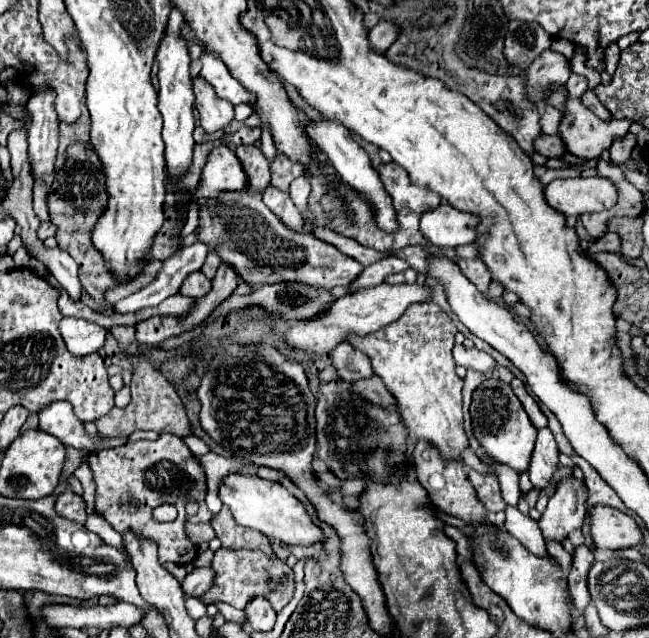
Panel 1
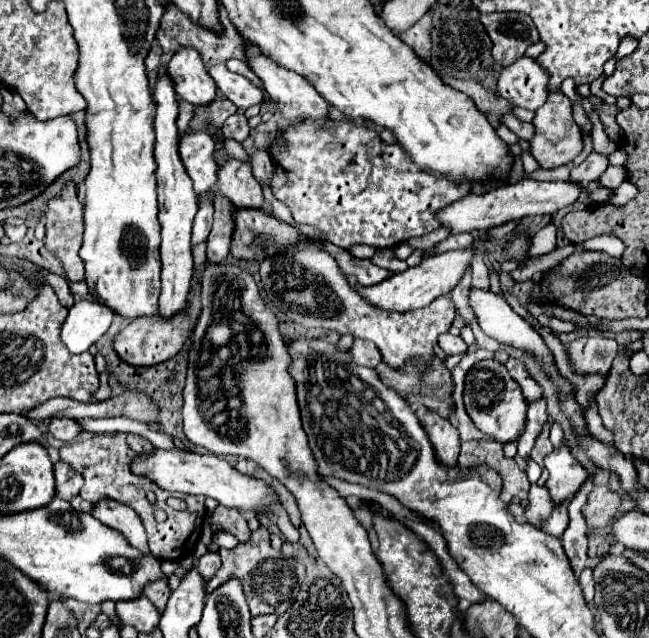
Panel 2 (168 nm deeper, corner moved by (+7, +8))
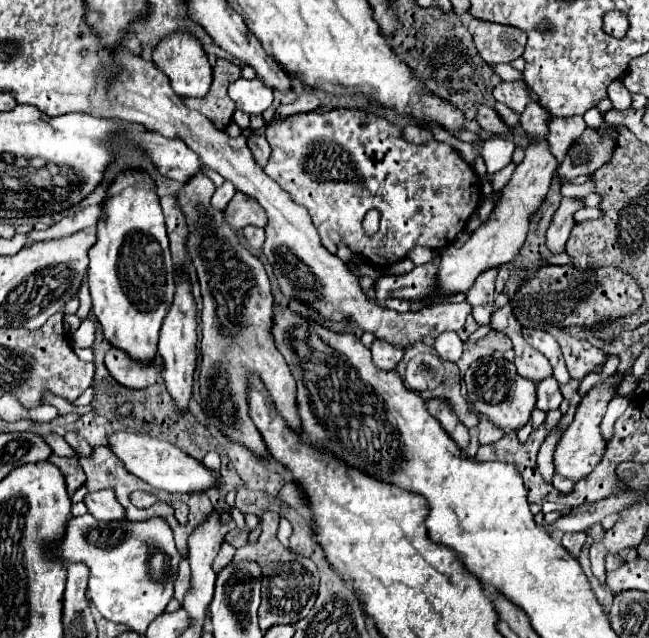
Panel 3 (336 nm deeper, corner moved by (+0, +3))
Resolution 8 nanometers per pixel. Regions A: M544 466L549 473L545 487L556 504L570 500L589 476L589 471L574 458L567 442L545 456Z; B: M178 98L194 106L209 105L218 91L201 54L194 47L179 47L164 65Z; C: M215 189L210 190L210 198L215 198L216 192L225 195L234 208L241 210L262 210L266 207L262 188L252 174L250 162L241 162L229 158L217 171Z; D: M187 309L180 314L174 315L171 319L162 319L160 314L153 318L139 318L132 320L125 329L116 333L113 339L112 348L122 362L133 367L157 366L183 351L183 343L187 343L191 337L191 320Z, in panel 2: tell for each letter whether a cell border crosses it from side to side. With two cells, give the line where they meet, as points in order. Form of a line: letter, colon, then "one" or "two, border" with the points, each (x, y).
A: one
B: one
C: one
D: one

